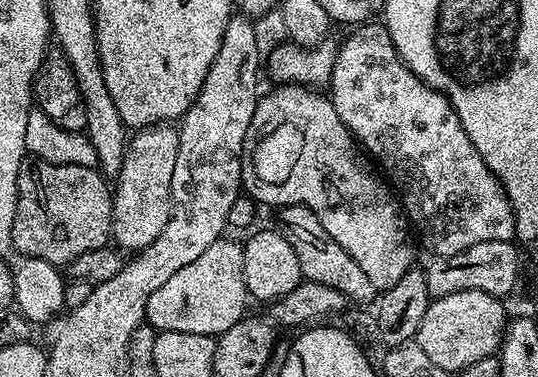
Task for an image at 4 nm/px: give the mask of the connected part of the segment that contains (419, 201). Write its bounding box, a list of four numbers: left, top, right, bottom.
[328,25,516,257]

